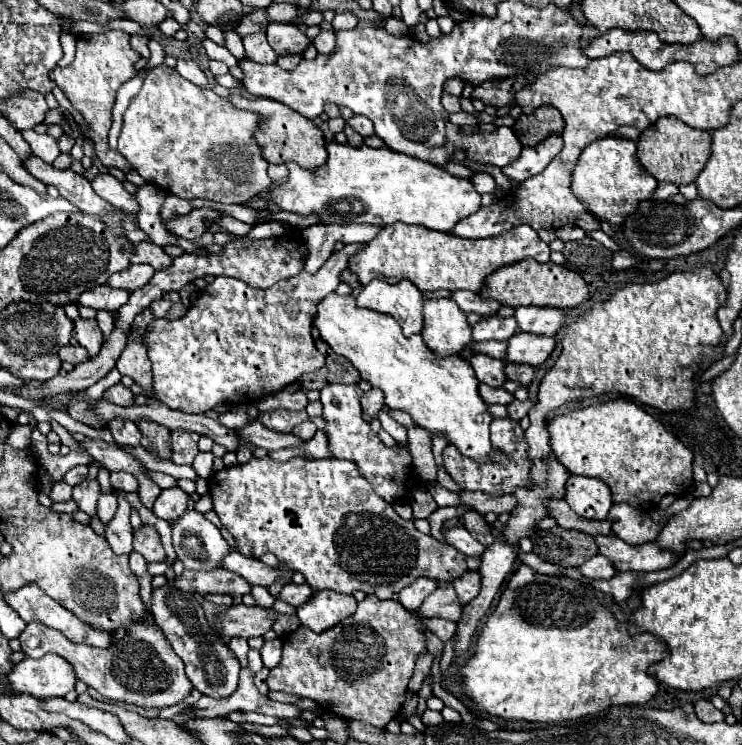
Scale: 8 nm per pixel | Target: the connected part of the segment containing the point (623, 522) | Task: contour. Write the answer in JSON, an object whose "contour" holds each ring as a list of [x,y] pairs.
{"contour":[[[615,503],[609,511],[609,519],[613,535],[627,541],[629,545],[653,541],[659,533],[659,527],[665,521],[665,519],[653,521],[647,513],[639,513],[635,507],[627,503]]]}

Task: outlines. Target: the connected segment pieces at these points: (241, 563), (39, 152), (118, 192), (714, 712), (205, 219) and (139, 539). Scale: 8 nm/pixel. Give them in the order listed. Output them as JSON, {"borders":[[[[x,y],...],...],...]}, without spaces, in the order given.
{"borders":[[[[229,551],[227,557],[223,557],[221,567],[227,571],[233,571],[237,575],[241,575],[245,581],[249,581],[251,585],[271,585],[277,579],[277,571],[273,567],[263,565],[259,559],[253,557],[245,557],[239,551]]],[[[33,129],[21,131],[21,133],[23,133],[25,141],[29,143],[31,151],[33,151],[37,157],[41,157],[45,163],[53,163],[53,161],[61,155],[57,141],[55,141],[53,137],[49,137],[47,133],[41,135],[41,133],[35,133]]],[[[99,173],[99,175],[91,181],[91,187],[93,187],[93,191],[95,191],[101,199],[105,199],[107,203],[111,203],[111,205],[115,205],[115,207],[119,207],[119,209],[127,209],[127,211],[131,211],[131,213],[137,213],[137,211],[139,211],[139,205],[137,205],[137,201],[135,201],[135,197],[129,195],[129,193],[123,189],[123,185],[121,185],[113,175],[109,175],[109,173]]],[[[699,699],[699,701],[695,703],[695,715],[697,715],[703,723],[715,723],[715,721],[723,721],[723,719],[725,719],[723,711],[715,709],[715,707],[711,705],[711,701],[707,701],[707,699]]],[[[193,209],[189,215],[183,215],[183,217],[171,217],[165,221],[165,227],[183,237],[183,239],[195,239],[199,235],[203,235],[203,231],[207,229],[207,223],[211,225],[213,219],[221,217],[221,213],[213,211],[213,209]]],[[[141,525],[141,529],[135,531],[133,549],[139,551],[147,561],[163,561],[165,559],[165,551],[163,551],[161,539],[159,539],[159,533],[149,525]]]]}

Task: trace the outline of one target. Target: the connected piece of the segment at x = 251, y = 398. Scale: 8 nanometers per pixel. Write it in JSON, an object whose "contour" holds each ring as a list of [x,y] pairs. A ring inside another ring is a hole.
{"contour":[[[345,245],[341,251],[335,251],[315,275],[303,271],[279,281],[271,289],[251,289],[241,279],[217,275],[211,283],[207,283],[195,305],[181,319],[153,319],[147,333],[143,333],[143,343],[153,365],[157,397],[171,409],[179,409],[183,413],[205,413],[221,403],[251,405],[265,395],[281,391],[303,373],[321,369],[325,365],[325,357],[317,351],[311,337],[313,313],[317,312],[317,301],[337,289],[341,271],[347,269],[349,255],[359,251],[359,247],[361,245]]]}

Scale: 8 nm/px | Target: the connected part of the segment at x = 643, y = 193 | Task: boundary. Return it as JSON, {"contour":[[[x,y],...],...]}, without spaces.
{"contour":[[[607,135],[599,141],[593,141],[583,149],[579,161],[573,169],[573,195],[595,215],[599,221],[607,221],[613,227],[621,225],[627,215],[631,215],[637,205],[645,199],[651,199],[655,193],[657,181],[651,177],[637,161],[637,144],[631,139]]]}

